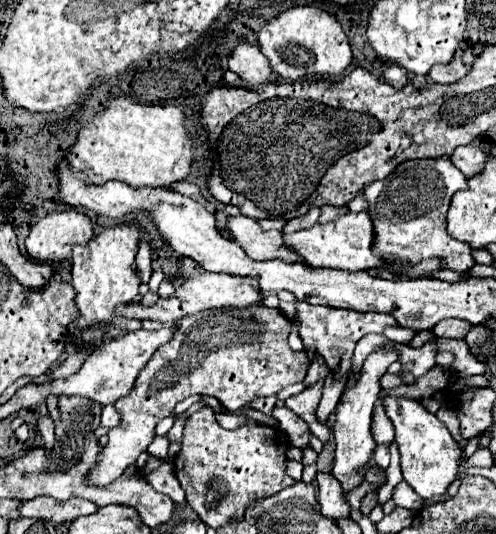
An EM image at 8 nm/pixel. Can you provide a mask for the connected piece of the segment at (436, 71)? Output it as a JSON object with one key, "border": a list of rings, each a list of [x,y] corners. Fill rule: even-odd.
{"border":[[[455,54],[449,64],[435,64],[431,68],[431,72],[427,72],[429,80],[441,82],[441,84],[453,84],[453,82],[461,80],[465,74],[467,74],[467,68],[459,54]]]}

